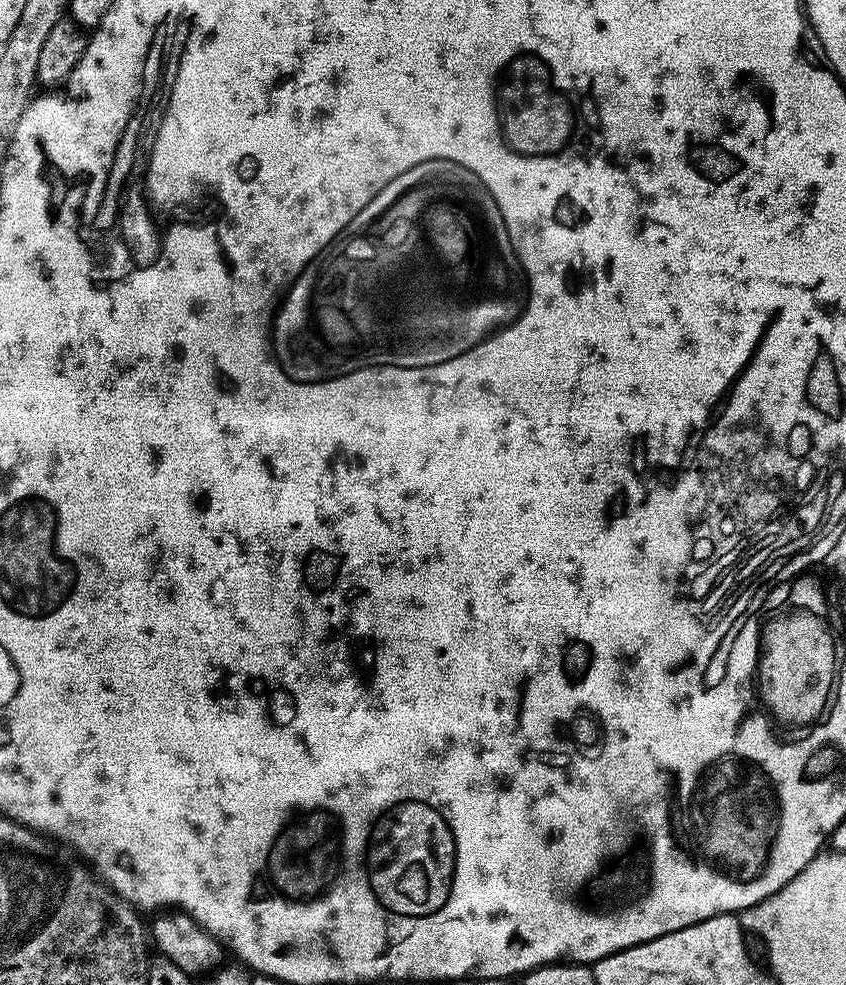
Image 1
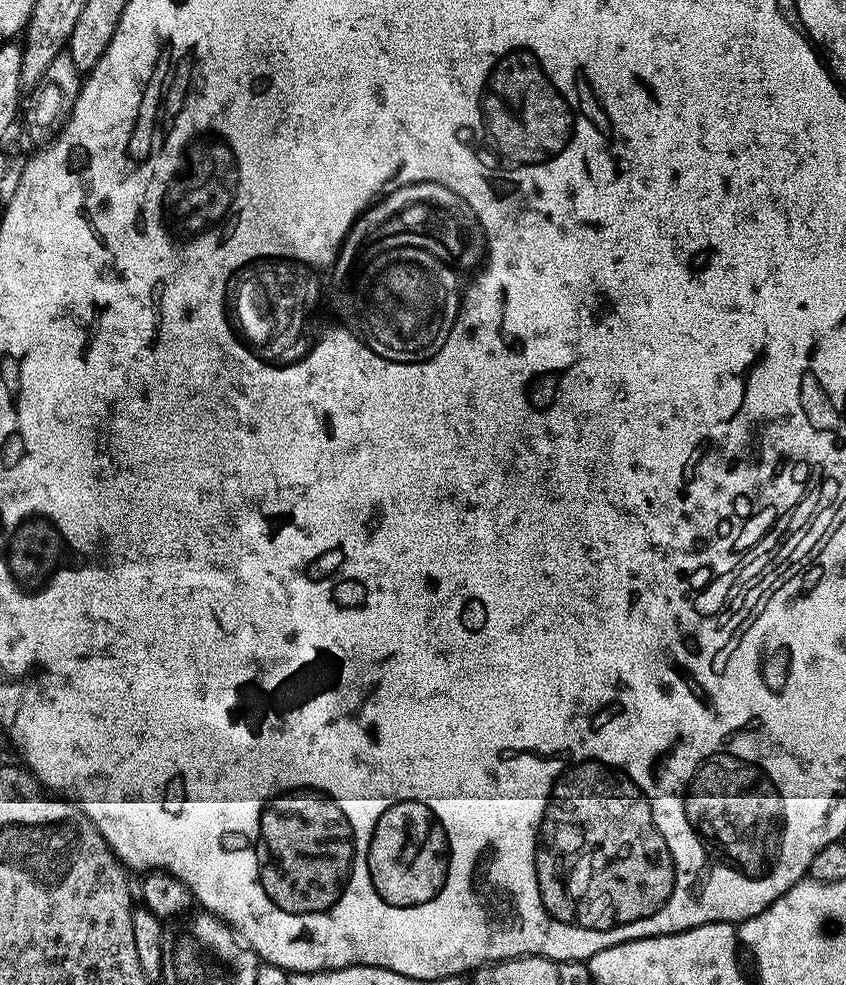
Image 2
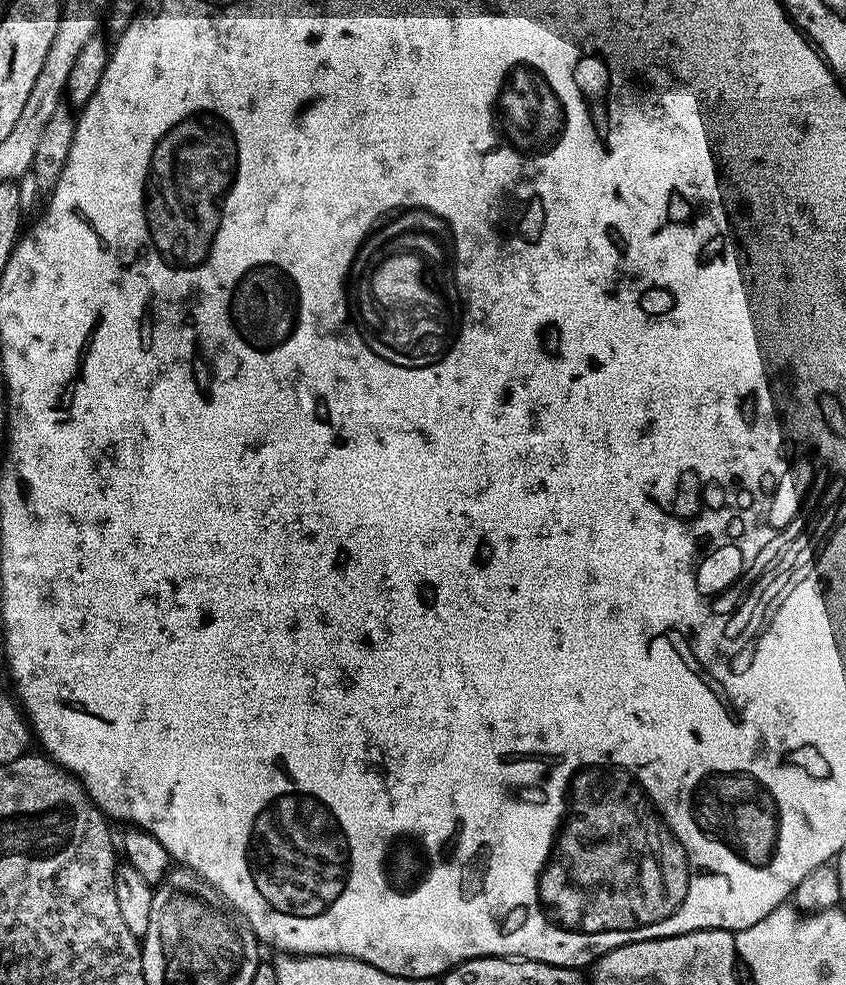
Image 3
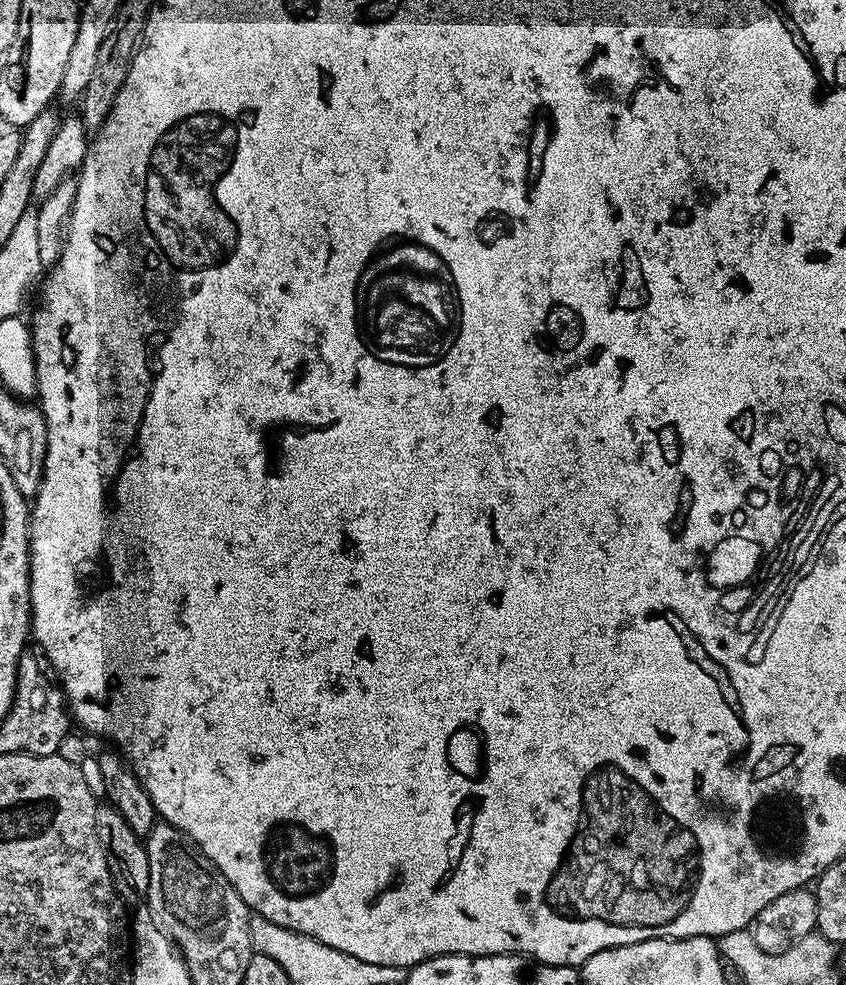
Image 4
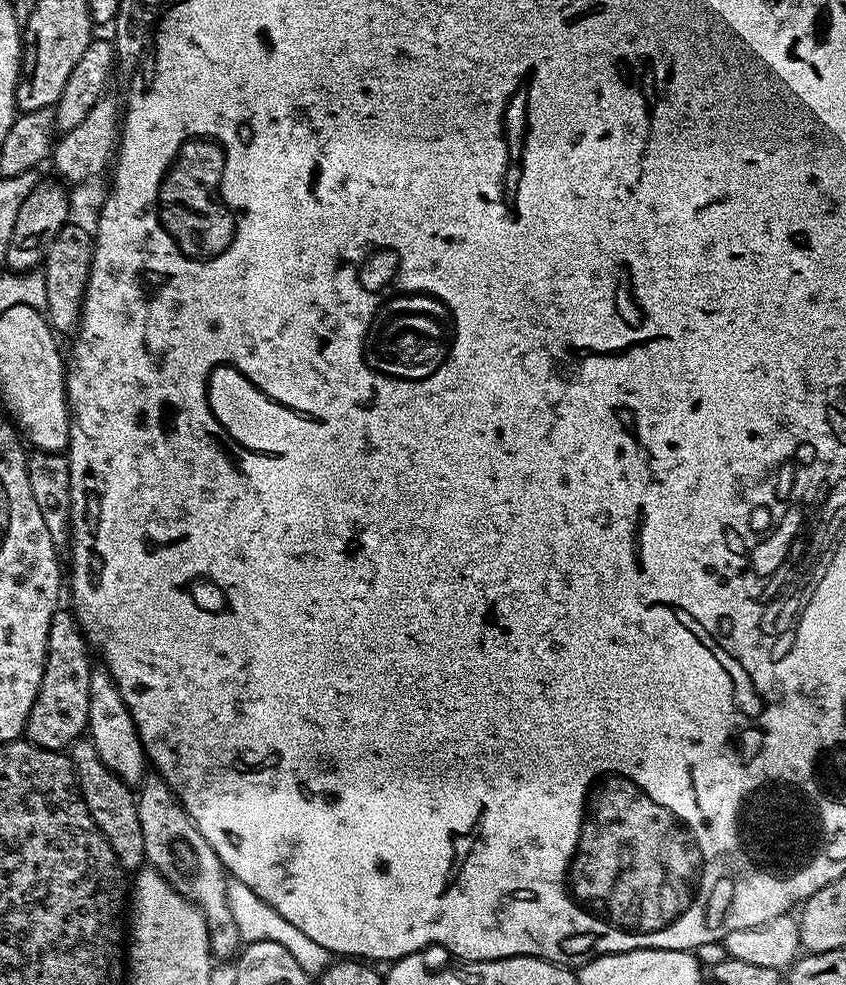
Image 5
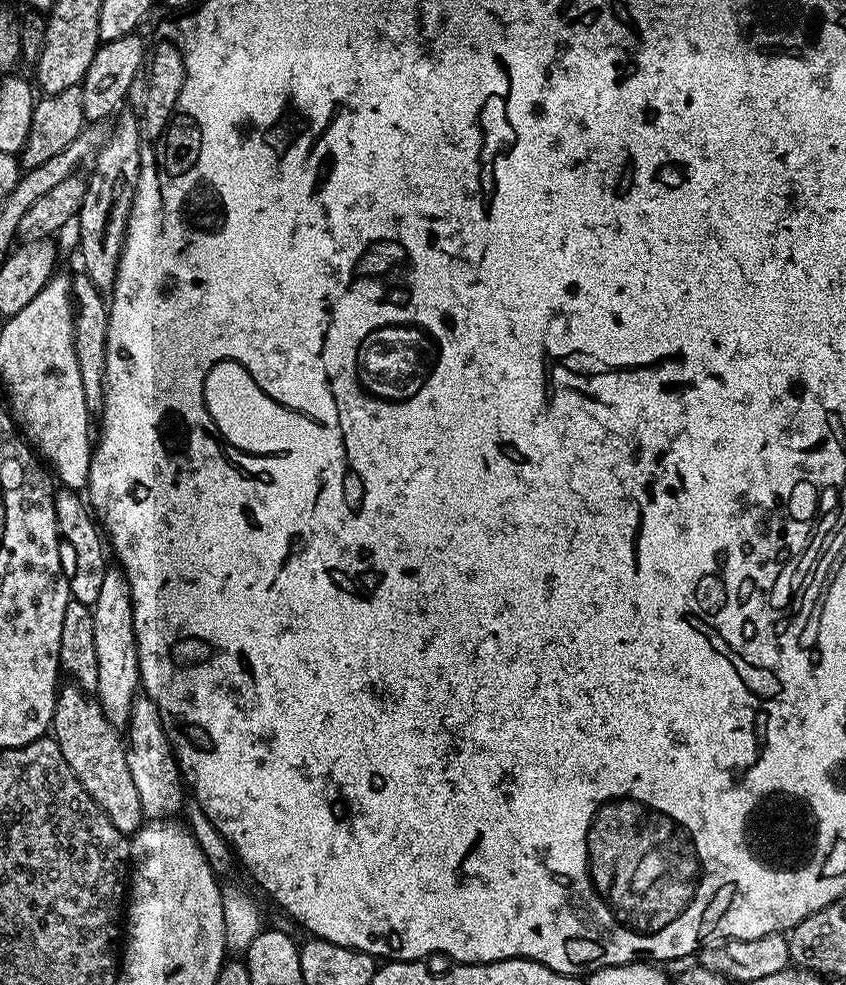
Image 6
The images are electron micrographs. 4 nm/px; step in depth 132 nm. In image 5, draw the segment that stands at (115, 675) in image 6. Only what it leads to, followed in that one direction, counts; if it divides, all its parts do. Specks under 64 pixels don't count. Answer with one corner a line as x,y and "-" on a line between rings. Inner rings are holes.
103,666
92,669
90,678
90,714
88,715
87,735
92,745
98,750
98,756
102,758
104,765
115,774
123,784
136,786
143,781
146,775
146,753
144,743
136,729
134,718
126,706
126,702
120,693
120,687
114,682
114,678

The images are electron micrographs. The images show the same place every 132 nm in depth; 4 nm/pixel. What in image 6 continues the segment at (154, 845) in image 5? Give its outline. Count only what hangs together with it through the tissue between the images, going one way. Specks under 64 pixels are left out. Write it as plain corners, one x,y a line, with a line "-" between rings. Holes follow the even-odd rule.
143,694
137,695
130,710
130,722
126,729
126,766
130,766
138,799
148,820
176,818
179,812
181,815
186,804
186,785
176,763
176,753
172,751
172,744
162,726
158,706
154,706
151,698

